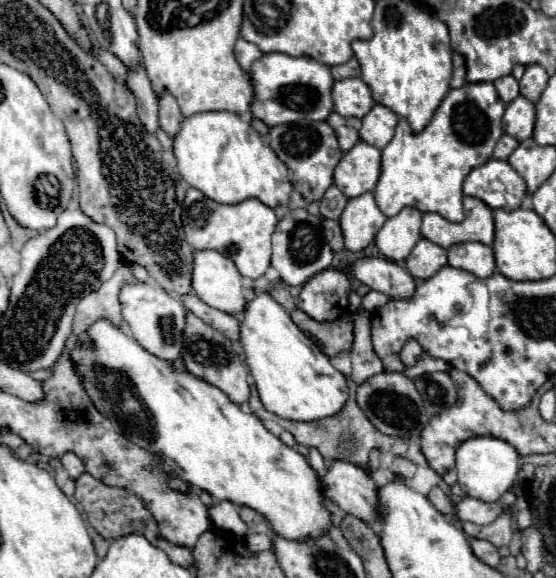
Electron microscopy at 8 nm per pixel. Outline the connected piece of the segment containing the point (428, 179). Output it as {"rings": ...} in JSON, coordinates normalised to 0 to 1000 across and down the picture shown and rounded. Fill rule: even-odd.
{"rings":[[[836,144],[833,151],[811,154],[804,161],[804,168],[786,185],[775,213],[757,230],[743,230],[736,223],[736,213],[721,206],[710,223],[710,237],[689,258],[685,306],[674,324],[674,348],[678,348],[678,358],[689,365],[689,372],[707,375],[725,358],[746,358],[761,369],[768,369],[768,365],[790,369],[804,382],[818,382],[818,386],[833,382],[836,379],[833,351],[829,351],[833,310],[844,303],[847,292],[854,292],[883,275],[887,254],[897,244],[897,237],[905,234],[905,220],[901,220],[905,192],[908,192],[908,182],[897,171],[887,144]]]}

